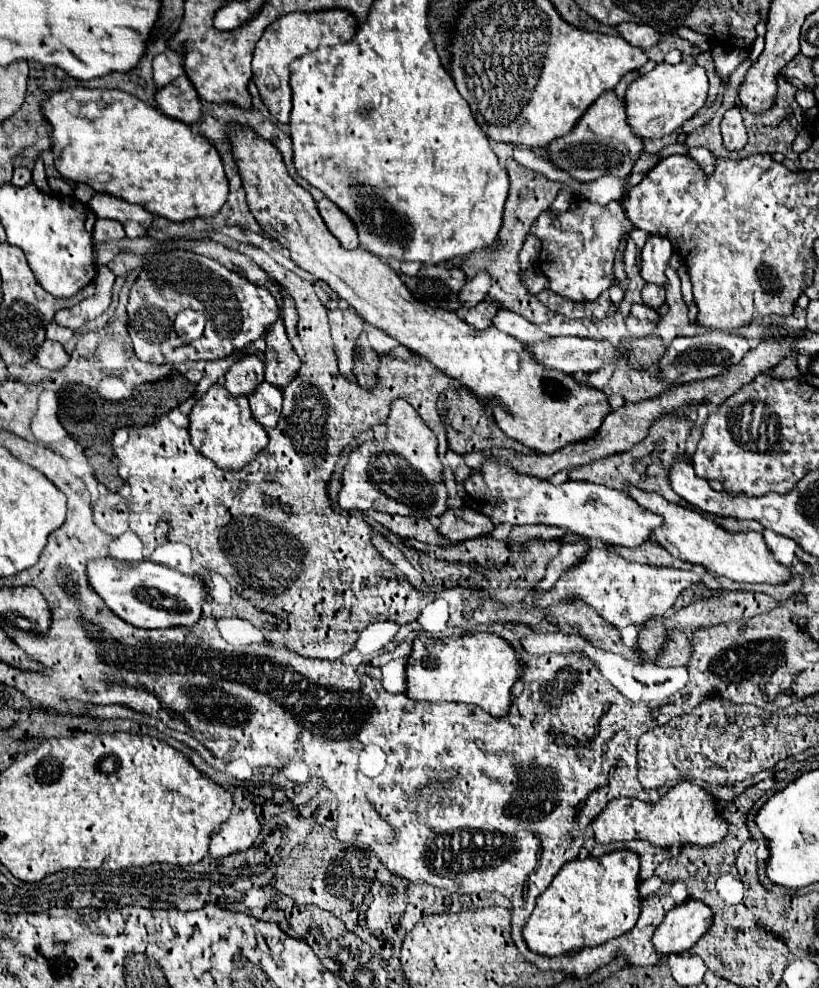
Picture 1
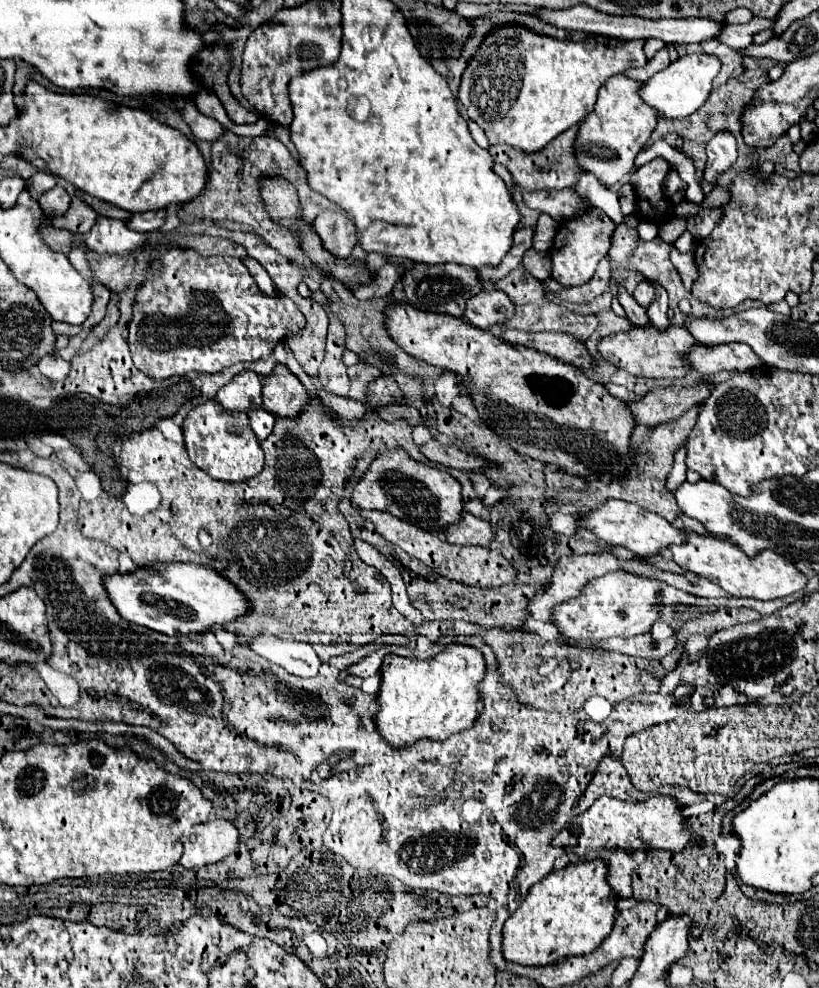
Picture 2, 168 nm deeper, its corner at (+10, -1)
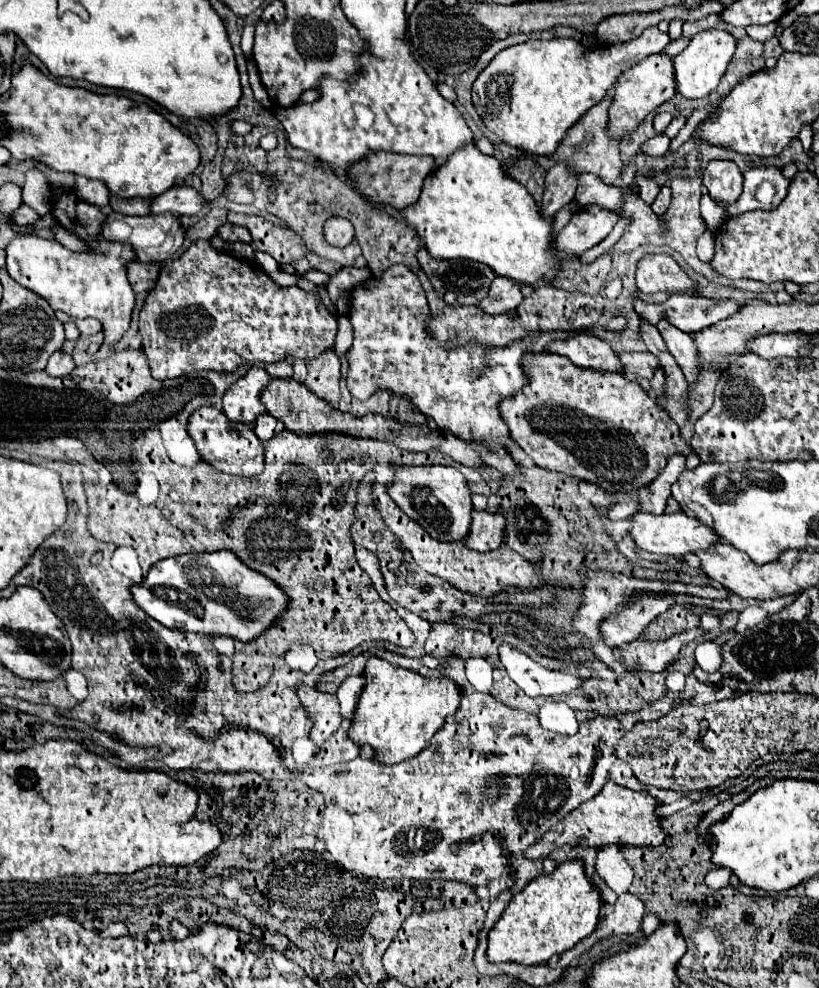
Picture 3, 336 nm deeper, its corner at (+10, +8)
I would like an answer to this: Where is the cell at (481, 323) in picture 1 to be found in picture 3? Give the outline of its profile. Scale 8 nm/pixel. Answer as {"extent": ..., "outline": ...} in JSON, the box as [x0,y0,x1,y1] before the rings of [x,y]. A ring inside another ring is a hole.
{"extent":[480,276,522,314],"outline":[[[496,276],[488,296],[480,302],[480,306],[488,312],[488,314],[502,314],[502,312],[510,312],[514,310],[520,302],[522,302],[522,292],[520,292],[520,284],[508,278],[500,278]]]}

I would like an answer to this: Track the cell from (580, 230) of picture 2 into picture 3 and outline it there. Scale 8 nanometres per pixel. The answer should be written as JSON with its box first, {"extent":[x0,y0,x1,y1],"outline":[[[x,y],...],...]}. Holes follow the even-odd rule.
{"extent":[557,206,618,256],"outline":[[[586,206],[572,216],[568,226],[557,234],[557,251],[582,256],[592,246],[600,244],[618,222],[618,212],[606,210],[602,206]]]}

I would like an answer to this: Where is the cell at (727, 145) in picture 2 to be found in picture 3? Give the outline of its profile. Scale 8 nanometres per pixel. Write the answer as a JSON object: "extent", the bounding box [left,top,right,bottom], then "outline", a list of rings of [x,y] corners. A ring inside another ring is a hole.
{"extent":[702,160,744,206],"outline":[[[712,160],[702,172],[702,178],[704,178],[702,180],[704,186],[708,188],[710,198],[722,206],[734,204],[738,196],[742,194],[744,176],[734,162]]]}

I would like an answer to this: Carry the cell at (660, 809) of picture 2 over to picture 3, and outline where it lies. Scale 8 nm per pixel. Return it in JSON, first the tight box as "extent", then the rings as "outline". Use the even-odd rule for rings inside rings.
{"extent":[522,782,666,858],"outline":[[[608,782],[598,796],[592,800],[582,802],[582,806],[574,808],[562,822],[558,822],[554,828],[550,828],[540,842],[534,846],[528,846],[522,854],[524,858],[544,858],[552,850],[560,846],[590,846],[590,848],[602,848],[608,844],[618,846],[660,846],[666,838],[664,830],[660,828],[660,818],[656,816],[658,802],[646,794],[646,792],[634,792],[630,788],[618,786],[614,782]]]}

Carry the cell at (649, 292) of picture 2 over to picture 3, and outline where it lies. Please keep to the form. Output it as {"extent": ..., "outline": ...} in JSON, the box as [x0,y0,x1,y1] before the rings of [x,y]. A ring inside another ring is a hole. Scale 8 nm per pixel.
{"extent":[636,254,698,294],"outline":[[[646,254],[636,266],[636,286],[644,294],[696,294],[698,288],[698,284],[668,254]]]}

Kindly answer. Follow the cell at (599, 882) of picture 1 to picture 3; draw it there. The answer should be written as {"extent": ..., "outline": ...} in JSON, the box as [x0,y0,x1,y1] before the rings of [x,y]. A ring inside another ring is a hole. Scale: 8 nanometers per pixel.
{"extent":[488,860,600,966],"outline":[[[566,860],[552,874],[542,874],[520,890],[500,920],[488,934],[488,962],[516,962],[524,966],[546,964],[552,956],[570,950],[582,938],[594,932],[600,922],[600,892],[586,878],[582,860]]]}

